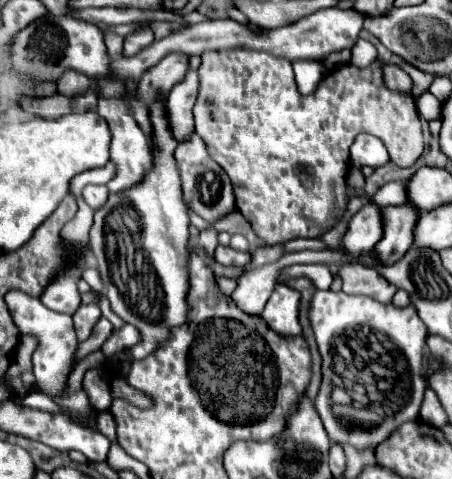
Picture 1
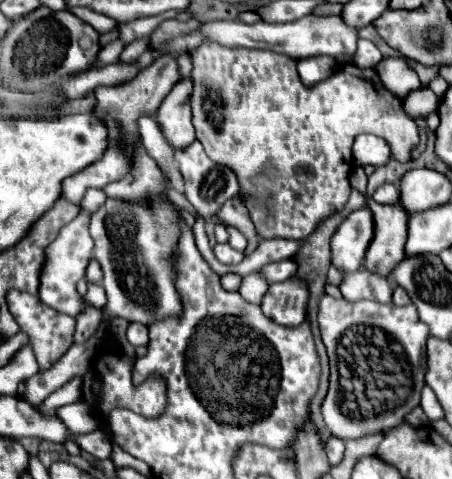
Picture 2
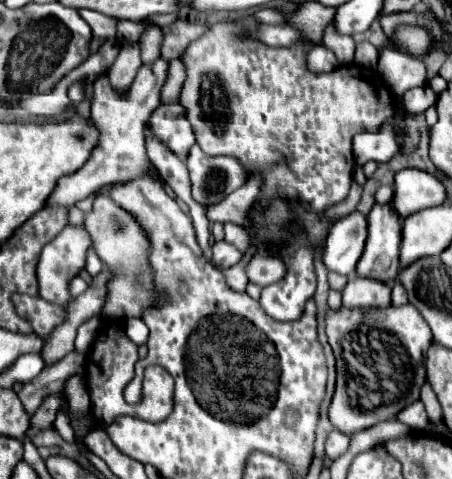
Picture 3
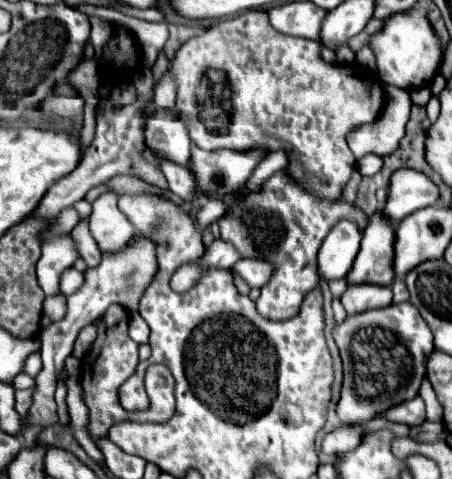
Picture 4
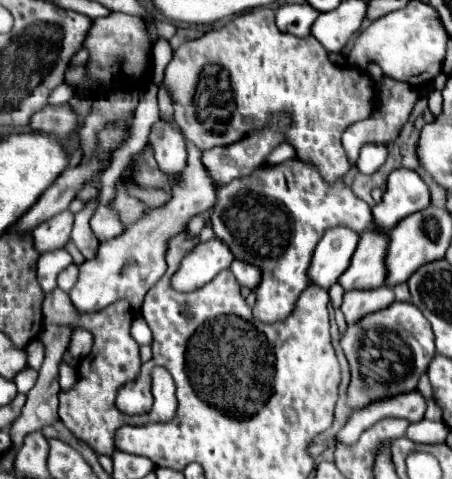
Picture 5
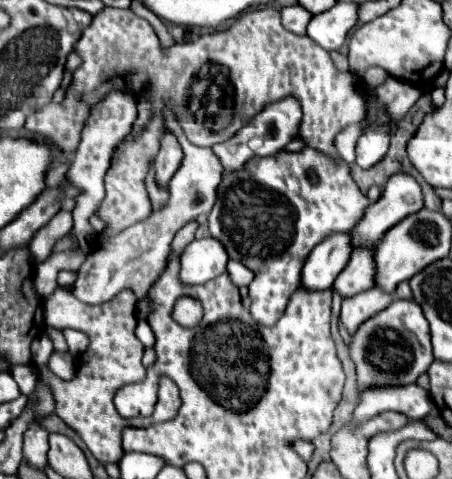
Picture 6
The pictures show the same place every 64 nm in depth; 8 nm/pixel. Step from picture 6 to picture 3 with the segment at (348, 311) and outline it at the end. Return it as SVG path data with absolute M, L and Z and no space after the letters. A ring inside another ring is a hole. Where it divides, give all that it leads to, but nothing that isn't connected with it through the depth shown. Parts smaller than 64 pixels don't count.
M350 276L344 292L342 292L342 304L346 308L366 308L366 306L390 306L390 292L392 286L378 282L378 280L368 280L368 278L358 278Z

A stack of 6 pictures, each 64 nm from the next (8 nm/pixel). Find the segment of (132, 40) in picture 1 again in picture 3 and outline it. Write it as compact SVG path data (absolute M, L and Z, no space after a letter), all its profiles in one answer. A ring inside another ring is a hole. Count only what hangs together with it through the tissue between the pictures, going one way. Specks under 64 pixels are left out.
M128 44L120 50L116 62L112 64L112 68L108 70L108 78L110 78L110 84L116 88L116 90L126 90L128 84L132 84L138 68L142 66L140 62L140 50L136 44Z

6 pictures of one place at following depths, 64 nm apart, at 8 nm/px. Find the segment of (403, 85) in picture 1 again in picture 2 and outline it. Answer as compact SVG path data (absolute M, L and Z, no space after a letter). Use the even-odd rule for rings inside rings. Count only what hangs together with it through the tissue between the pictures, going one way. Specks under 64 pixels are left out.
M404 56L382 58L380 64L376 66L376 72L378 72L382 84L394 96L400 96L400 100L404 100L408 92L420 88L420 78L414 72L414 68L408 66L408 60Z

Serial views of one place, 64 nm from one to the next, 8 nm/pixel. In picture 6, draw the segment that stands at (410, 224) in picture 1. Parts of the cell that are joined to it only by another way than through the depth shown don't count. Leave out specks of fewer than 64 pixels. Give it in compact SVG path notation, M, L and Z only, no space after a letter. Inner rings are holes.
M356 248L346 268L336 276L334 288L342 298L356 296L356 292L364 292L374 286L374 260L372 248Z

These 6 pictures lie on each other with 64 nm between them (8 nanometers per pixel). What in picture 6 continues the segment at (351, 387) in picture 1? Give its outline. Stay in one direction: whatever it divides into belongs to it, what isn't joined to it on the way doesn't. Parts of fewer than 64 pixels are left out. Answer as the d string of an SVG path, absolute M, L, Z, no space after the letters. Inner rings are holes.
M396 298L386 310L378 312L358 328L358 332L352 336L350 354L356 362L360 390L368 386L412 384L434 362L428 320L424 320L424 314L420 312L420 306L414 300Z

